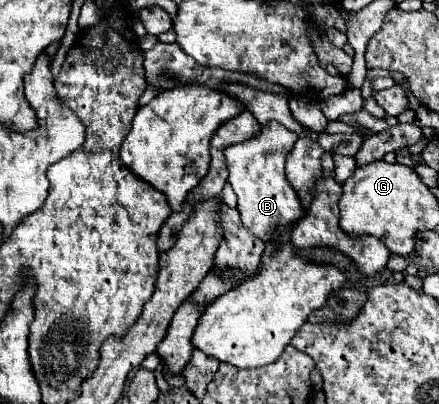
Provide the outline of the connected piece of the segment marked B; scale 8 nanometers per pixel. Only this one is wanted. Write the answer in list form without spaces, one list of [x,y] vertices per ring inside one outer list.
[[[271,121],[261,129],[261,133],[255,139],[231,145],[225,149],[225,159],[227,159],[227,169],[229,169],[229,183],[237,195],[237,211],[241,215],[241,221],[251,233],[255,233],[259,239],[265,241],[265,253],[261,257],[261,267],[259,273],[245,283],[237,285],[233,291],[223,293],[219,299],[209,305],[201,319],[199,325],[193,333],[193,345],[199,347],[203,353],[223,361],[231,363],[235,367],[247,369],[247,367],[263,367],[269,363],[275,363],[297,329],[307,321],[309,313],[323,307],[327,303],[327,297],[331,293],[343,289],[347,275],[343,269],[337,265],[317,265],[313,261],[307,261],[299,255],[299,251],[291,245],[291,229],[293,225],[303,217],[303,205],[299,201],[299,195],[293,191],[293,185],[285,177],[285,159],[287,153],[291,151],[297,135],[291,133],[289,129],[283,129],[277,121]]]

